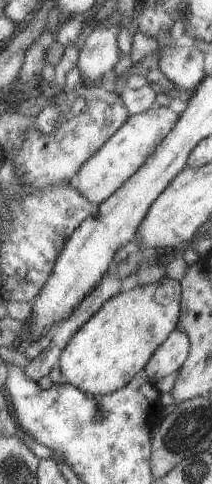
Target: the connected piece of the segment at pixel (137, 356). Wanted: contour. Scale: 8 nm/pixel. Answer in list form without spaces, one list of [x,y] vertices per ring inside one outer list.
[[[162,279],[160,283],[124,289],[112,297],[70,341],[60,359],[62,381],[90,395],[110,395],[134,381],[134,375],[150,363],[158,347],[178,331],[180,281]]]

